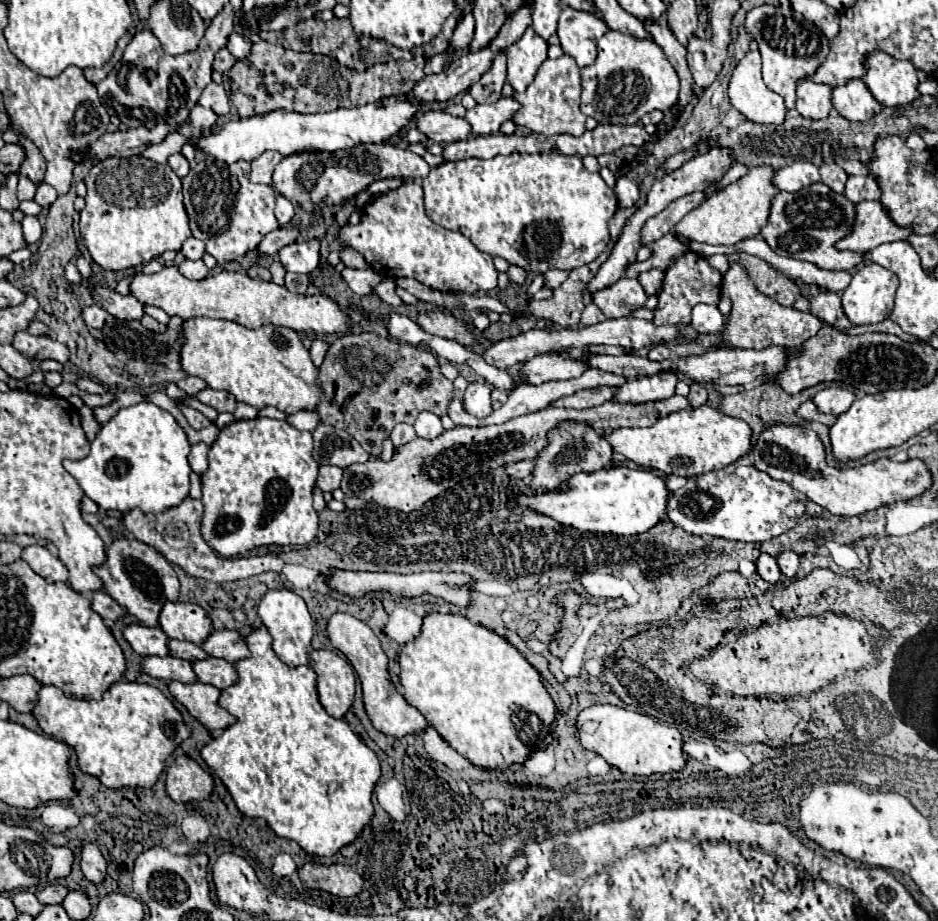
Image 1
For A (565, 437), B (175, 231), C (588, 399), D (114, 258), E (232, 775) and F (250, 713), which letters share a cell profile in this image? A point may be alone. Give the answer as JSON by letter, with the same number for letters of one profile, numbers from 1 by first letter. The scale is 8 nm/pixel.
{"A":1,"B":2,"C":3,"D":2,"E":4,"F":4}

